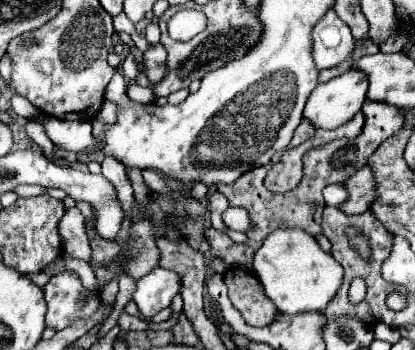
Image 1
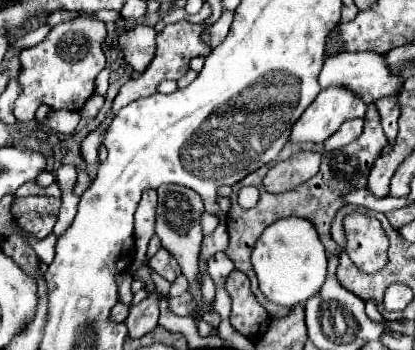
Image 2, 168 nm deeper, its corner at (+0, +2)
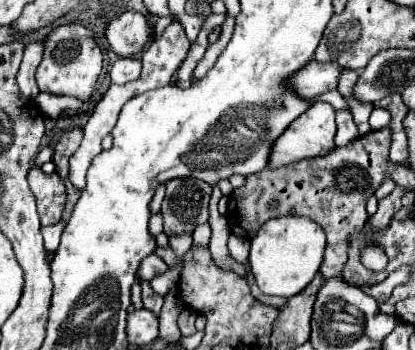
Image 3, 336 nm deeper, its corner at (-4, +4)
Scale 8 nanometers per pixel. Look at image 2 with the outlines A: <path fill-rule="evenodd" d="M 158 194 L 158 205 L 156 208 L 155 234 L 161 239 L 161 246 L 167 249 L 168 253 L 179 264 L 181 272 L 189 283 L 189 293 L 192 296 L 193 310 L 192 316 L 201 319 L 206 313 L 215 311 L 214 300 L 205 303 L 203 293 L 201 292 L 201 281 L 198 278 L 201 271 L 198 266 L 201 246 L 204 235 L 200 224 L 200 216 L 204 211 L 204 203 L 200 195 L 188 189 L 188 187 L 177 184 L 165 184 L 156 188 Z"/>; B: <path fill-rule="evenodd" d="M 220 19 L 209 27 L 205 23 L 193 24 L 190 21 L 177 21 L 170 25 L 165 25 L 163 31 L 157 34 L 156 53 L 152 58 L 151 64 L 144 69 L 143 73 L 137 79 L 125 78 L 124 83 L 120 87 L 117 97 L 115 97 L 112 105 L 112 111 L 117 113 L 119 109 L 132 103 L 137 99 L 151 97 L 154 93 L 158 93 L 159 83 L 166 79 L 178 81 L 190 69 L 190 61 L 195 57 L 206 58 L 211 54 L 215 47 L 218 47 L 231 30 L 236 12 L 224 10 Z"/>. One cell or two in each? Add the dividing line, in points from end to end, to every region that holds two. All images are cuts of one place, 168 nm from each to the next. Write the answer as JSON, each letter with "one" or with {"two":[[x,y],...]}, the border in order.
{"A":"one","B":{"two":[[209,27],[200,36],[213,48]]}}

